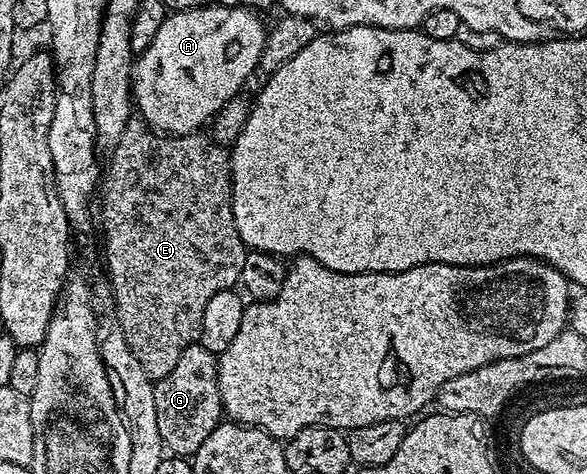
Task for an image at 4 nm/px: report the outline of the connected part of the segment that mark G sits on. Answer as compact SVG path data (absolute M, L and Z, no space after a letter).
M200 343L191 344L175 363L174 370L154 384L159 433L170 454L192 458L199 447L203 447L203 439L207 439L223 420L217 359L218 354L207 351L207 347Z

